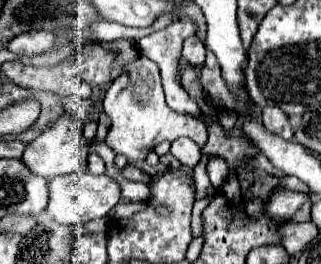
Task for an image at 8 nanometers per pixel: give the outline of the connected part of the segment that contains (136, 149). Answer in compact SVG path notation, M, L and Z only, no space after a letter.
M140 56L136 62L132 62L120 78L112 82L112 86L106 92L106 98L102 102L104 112L110 116L112 126L106 136L106 144L112 148L114 154L122 154L128 164L144 162L146 156L160 144L160 142L172 142L178 136L192 138L200 148L206 144L204 122L190 114L180 114L168 108L164 102L164 90L160 84L160 72L158 66Z

